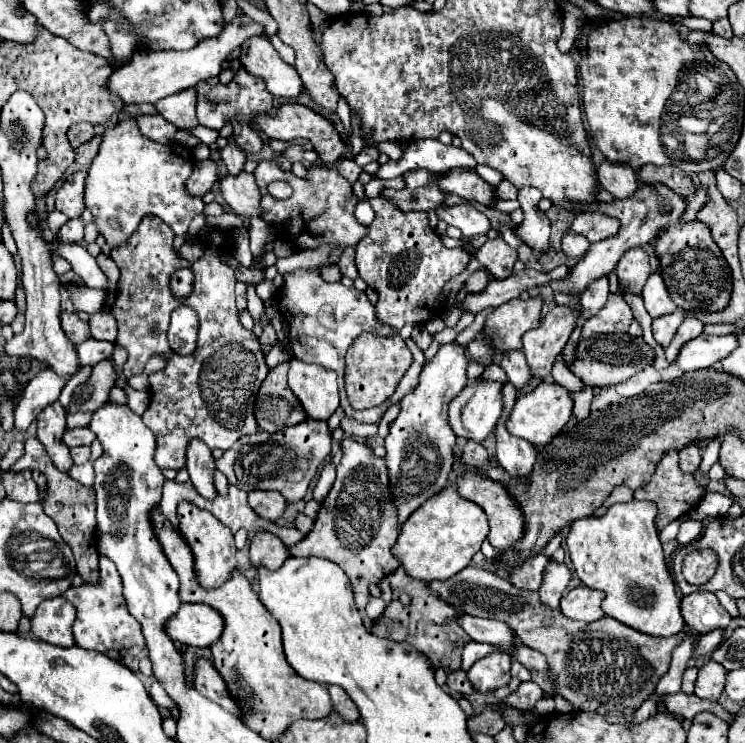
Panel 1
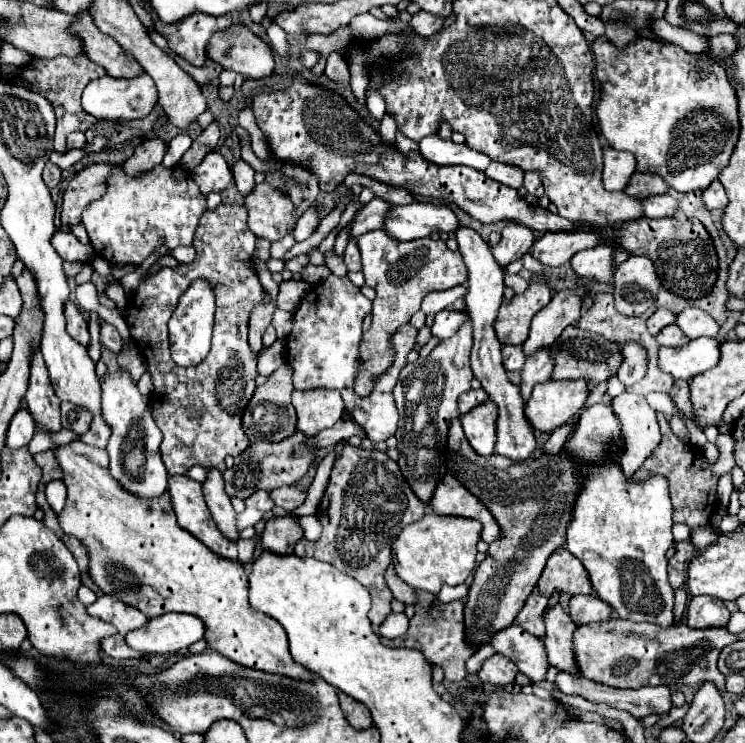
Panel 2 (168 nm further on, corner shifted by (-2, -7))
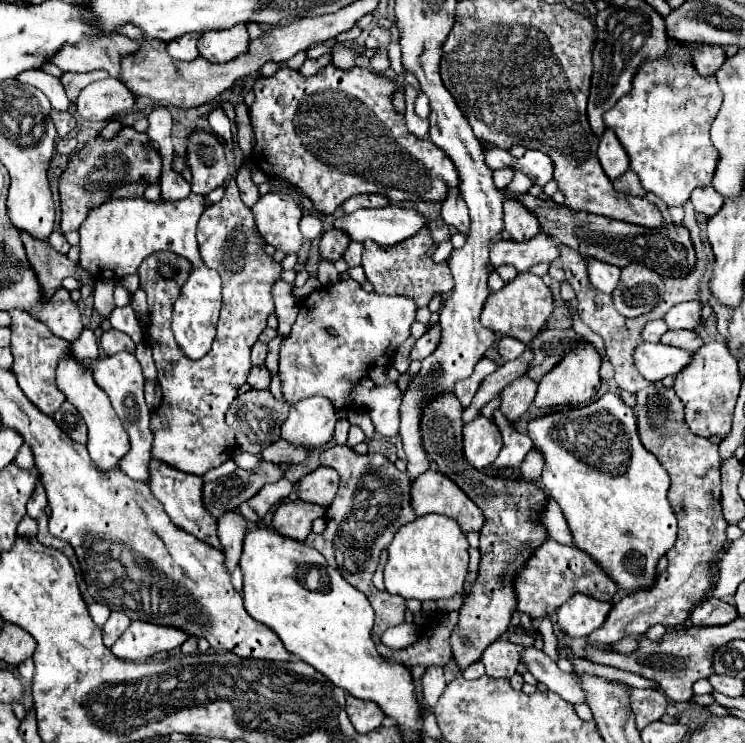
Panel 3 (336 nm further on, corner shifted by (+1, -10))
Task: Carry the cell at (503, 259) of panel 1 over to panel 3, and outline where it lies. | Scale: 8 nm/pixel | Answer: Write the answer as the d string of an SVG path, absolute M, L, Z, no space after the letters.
M504 201L504 231L510 233L512 241L526 241L540 233L540 225L530 211L524 211L520 203Z

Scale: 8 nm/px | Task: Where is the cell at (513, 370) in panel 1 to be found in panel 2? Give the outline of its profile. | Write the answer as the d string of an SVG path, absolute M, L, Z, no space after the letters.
M505 344L501 348L501 354L503 354L503 366L505 370L509 372L519 372L525 364L525 354L523 354L523 348L521 346L511 346L511 344Z

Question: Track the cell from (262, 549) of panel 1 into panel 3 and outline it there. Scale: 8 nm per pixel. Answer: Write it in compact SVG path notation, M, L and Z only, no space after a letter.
M290 501L276 509L270 527L288 539L304 541L312 531L312 521L322 515L324 515L324 507L320 505Z

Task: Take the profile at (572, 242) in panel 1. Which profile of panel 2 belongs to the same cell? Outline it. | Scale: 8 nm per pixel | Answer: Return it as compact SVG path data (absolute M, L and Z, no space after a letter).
M599 244L591 250L577 252L571 258L571 266L577 272L577 276L609 284L609 280L613 278L613 248L607 244Z

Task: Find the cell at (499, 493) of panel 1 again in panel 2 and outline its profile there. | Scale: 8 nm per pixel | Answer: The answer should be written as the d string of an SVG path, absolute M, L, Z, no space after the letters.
M445 474L443 480L437 484L435 496L431 496L429 506L435 514L453 514L453 516L465 516L465 518L479 520L483 524L481 538L485 542L497 540L501 536L501 528L497 520L491 516L491 512L451 474Z

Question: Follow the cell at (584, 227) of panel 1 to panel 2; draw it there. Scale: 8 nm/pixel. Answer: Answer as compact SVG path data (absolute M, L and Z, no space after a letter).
M593 230L577 232L547 232L533 242L529 254L545 266L563 266L575 252L601 244L601 234Z

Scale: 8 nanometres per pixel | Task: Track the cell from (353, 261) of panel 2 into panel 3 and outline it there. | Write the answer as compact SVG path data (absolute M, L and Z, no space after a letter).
M352 241L350 247L344 253L344 259L346 259L348 267L358 267L360 265L360 257L362 257L362 243Z

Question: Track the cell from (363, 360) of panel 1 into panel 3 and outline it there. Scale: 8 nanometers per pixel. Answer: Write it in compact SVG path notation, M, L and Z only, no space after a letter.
M422 231L420 235L406 239L394 247L382 247L374 241L364 241L364 253L362 253L362 269L366 273L366 279L374 285L376 295L404 295L416 303L416 307L428 305L434 293L450 293L452 273L448 267L448 261L434 263L432 255L428 255L432 247L430 231Z

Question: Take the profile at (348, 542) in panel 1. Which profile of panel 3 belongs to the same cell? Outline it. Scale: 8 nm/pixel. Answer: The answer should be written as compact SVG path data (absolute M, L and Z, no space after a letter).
M332 445L322 451L320 463L324 467L332 467L340 475L338 493L334 501L326 509L326 529L324 533L316 535L310 533L304 543L308 547L320 551L328 565L338 569L342 577L360 589L372 603L372 609L376 611L374 619L374 635L382 635L388 627L400 625L404 621L406 601L400 595L382 593L374 587L372 575L380 563L380 553L390 545L396 531L414 521L414 509L410 503L410 477L394 467L392 461L388 461L380 453L356 453L350 445Z

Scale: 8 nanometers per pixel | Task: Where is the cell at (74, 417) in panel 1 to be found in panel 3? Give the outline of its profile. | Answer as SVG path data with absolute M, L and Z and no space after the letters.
M26 443L20 447L20 451L18 451L14 463L16 463L18 467L22 467L22 469L32 469L32 467L34 467L34 455L32 455L32 449L30 449Z

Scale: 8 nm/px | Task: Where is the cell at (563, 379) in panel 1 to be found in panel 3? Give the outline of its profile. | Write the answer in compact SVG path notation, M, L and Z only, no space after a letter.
M606 393L602 395L598 401L586 405L586 407L570 407L570 409L560 409L556 413L550 413L546 417L540 417L540 419L534 419L528 423L528 435L530 439L534 441L534 447L538 447L546 459L546 467L544 467L544 473L542 473L542 483L544 483L544 489L548 495L552 495L556 499L556 503L560 505L564 517L566 517L566 523L570 527L570 533L572 533L572 539L574 539L574 545L584 551L586 555L590 555L594 559L594 563L616 583L618 589L624 589L624 591L642 591L642 589L650 589L654 587L656 583L656 577L658 577L658 571L656 571L656 565L658 565L658 559L662 555L668 553L668 549L674 547L676 543L676 515L668 503L668 487L670 487L670 477L668 473L664 471L664 467L658 463L658 459L648 453L644 449L644 445L640 443L640 437L638 437L638 421L636 421L636 415L630 407L626 407L622 403L622 399L618 395L612 395L612 393Z

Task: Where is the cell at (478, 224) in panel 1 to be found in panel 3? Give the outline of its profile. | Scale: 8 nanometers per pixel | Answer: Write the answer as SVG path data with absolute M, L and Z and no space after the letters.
M388 205L384 209L358 209L338 219L334 227L346 229L354 241L372 239L378 245L396 245L428 227L428 219L414 209Z

